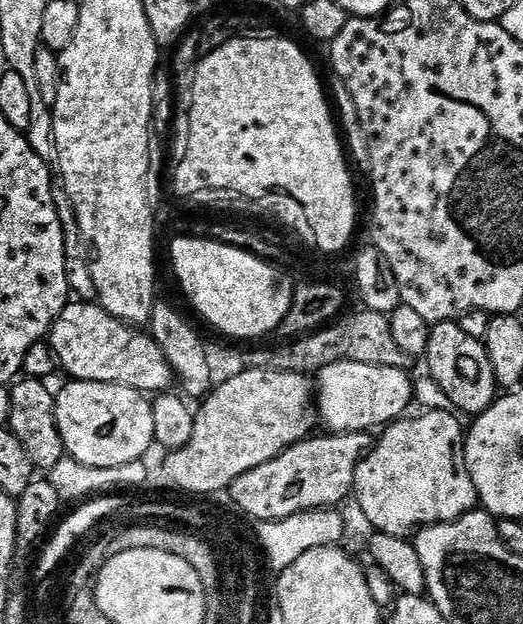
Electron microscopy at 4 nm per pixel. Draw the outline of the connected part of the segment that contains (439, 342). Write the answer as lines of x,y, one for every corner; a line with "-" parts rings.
457,320
437,322
429,330
424,361
443,395
455,405
455,410
463,409
469,415
477,415
494,404
500,386
494,378
486,348
479,338
468,335

